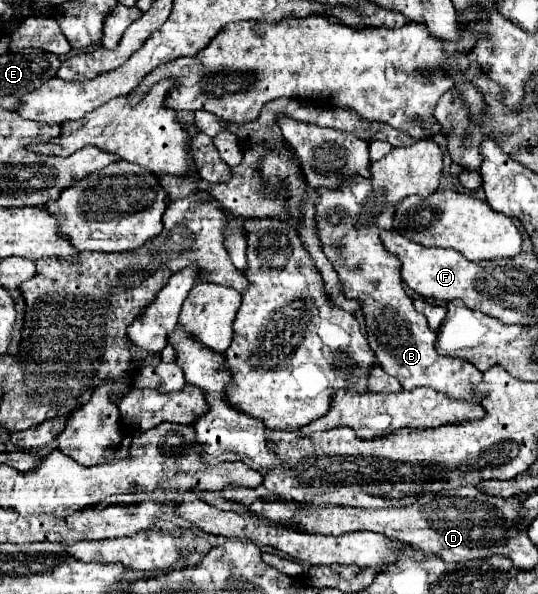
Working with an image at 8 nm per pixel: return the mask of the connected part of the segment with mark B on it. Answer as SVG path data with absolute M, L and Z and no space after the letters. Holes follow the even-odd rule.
M420 140L408 148L394 148L394 152L386 158L372 162L372 176L368 180L352 178L354 182L350 182L348 178L334 190L318 188L320 202L316 204L316 228L318 238L322 240L322 252L338 272L344 295L358 300L362 306L368 328L368 344L384 372L398 378L404 390L430 386L446 392L448 396L458 392L460 398L468 398L472 384L482 380L482 372L462 358L440 356L436 352L436 332L430 330L426 318L414 310L412 298L404 292L400 280L398 258L390 256L382 248L380 240L380 230L392 228L392 216L398 200L404 200L410 194L422 194L422 198L426 198L439 187L443 157L443 151L434 144L434 140ZM360 182L366 186L366 192L356 196L354 184Z

